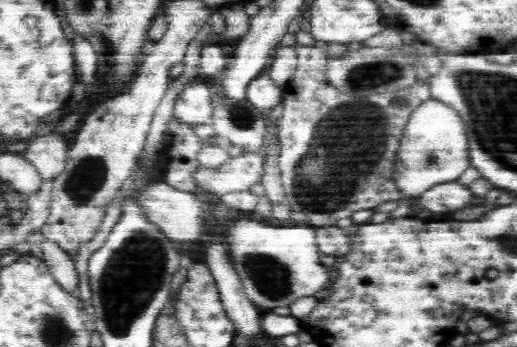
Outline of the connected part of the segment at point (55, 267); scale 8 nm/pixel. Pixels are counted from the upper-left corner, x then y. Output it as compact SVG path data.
M42 241L41 250L43 252L43 260L51 271L51 275L55 281L71 294L77 294L77 289L81 279L75 268L75 263L71 258L60 249L59 246L53 245L52 242Z

